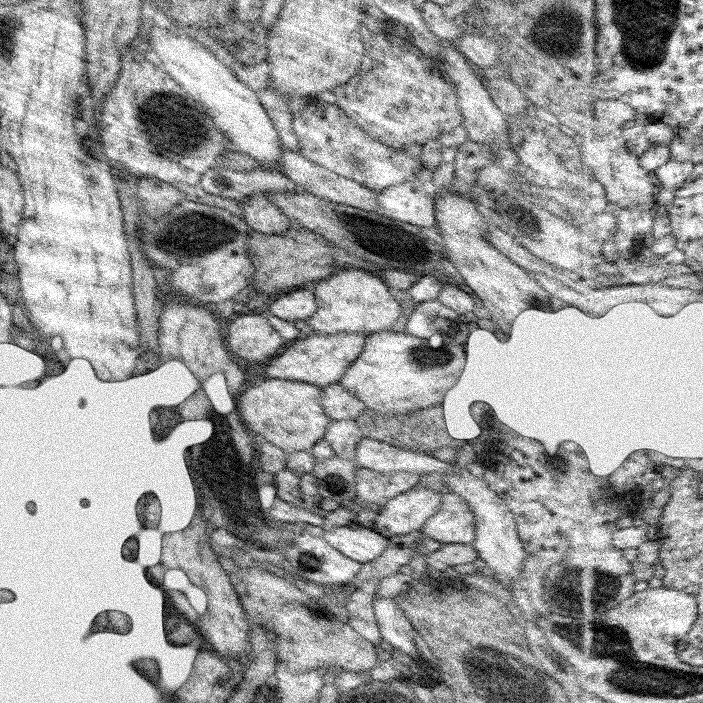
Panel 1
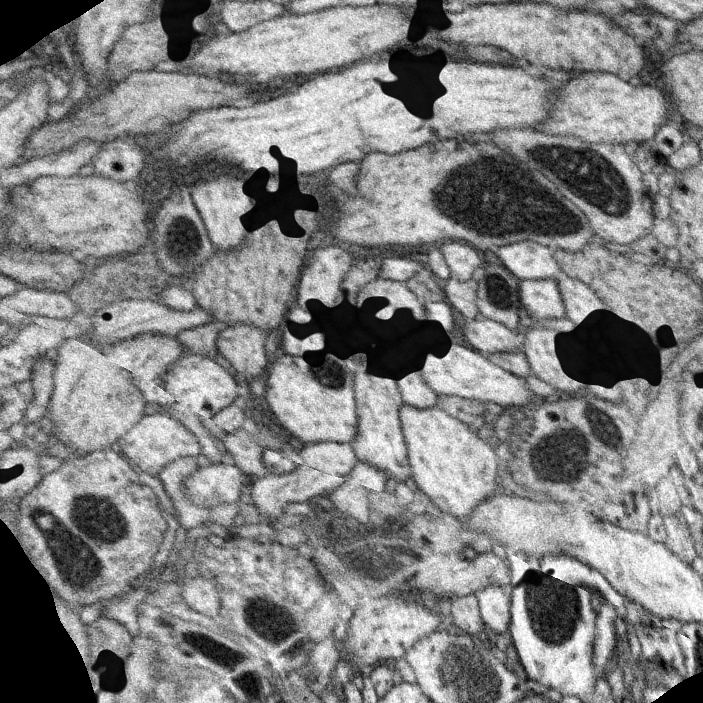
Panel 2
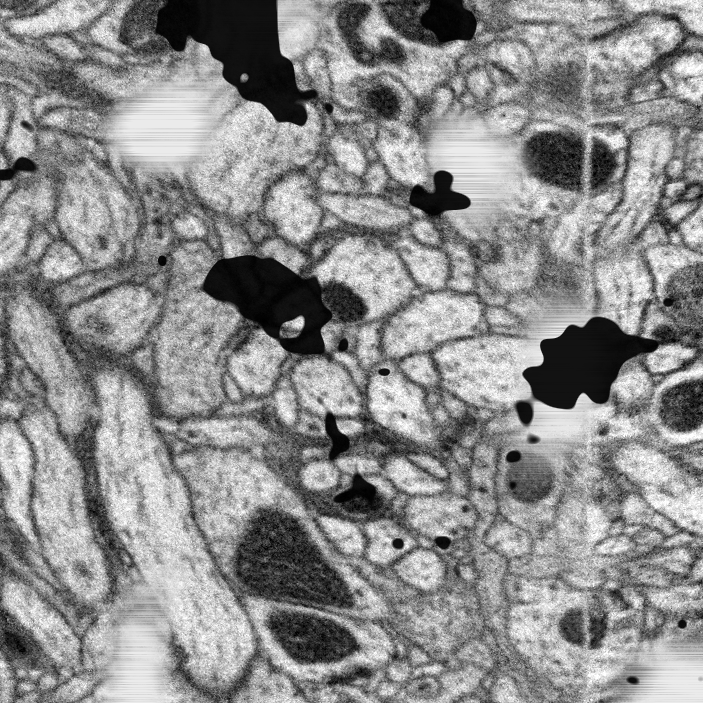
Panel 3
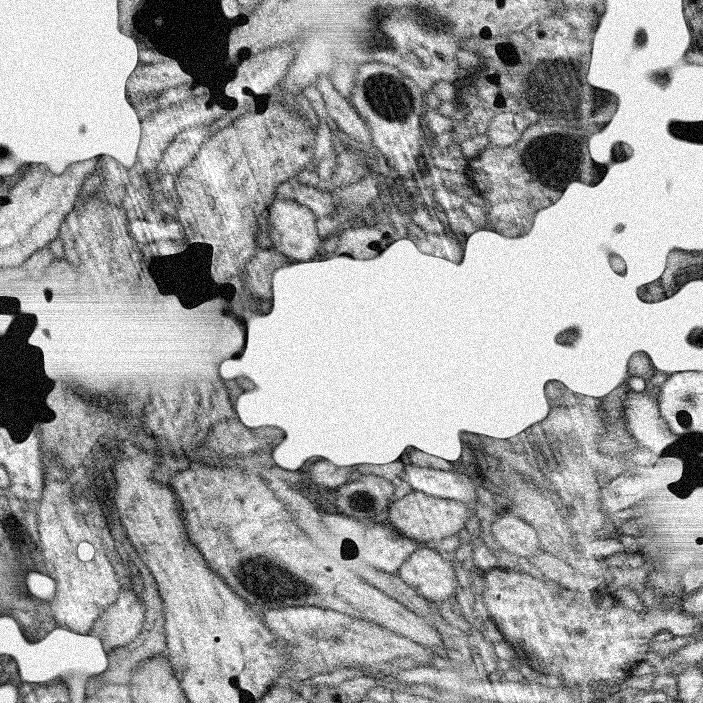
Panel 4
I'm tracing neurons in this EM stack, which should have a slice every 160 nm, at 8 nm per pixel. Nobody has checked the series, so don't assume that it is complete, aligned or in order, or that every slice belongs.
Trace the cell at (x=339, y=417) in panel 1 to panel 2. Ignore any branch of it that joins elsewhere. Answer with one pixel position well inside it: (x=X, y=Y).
(x=415, y=391)

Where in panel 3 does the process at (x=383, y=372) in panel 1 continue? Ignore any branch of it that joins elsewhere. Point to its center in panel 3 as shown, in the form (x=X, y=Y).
(x=497, y=372)

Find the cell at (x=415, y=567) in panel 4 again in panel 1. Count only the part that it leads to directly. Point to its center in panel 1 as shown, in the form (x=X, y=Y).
(x=361, y=544)

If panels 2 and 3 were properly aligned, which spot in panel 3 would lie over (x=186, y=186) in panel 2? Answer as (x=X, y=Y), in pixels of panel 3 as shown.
(x=109, y=283)

